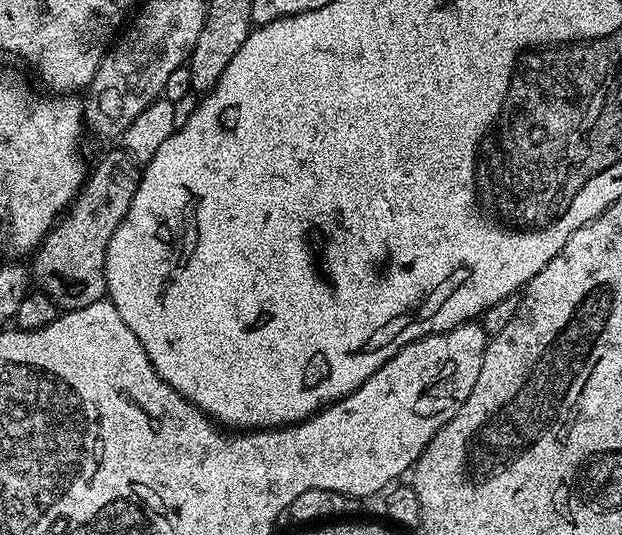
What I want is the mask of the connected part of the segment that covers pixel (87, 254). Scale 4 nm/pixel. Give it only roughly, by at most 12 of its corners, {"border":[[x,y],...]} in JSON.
{"border":[[92,165],[37,245],[32,283],[64,311],[106,299],[107,246],[142,169]]}

